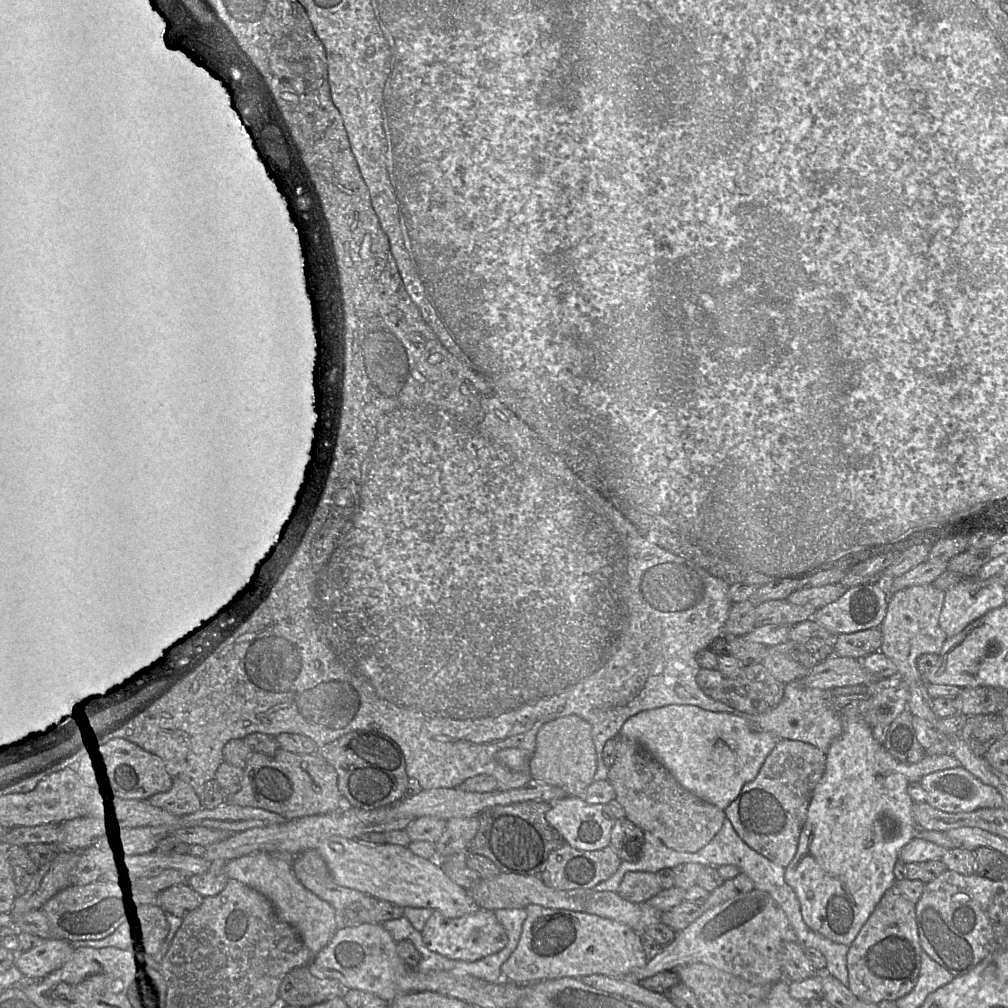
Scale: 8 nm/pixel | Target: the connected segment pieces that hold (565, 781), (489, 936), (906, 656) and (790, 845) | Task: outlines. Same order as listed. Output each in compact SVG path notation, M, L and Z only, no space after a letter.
M568 715L542 725L529 762L529 774L533 780L563 788L566 797L583 798L586 789L594 782L596 770L596 750L590 723L577 715Z
M479 908L459 918L446 918L434 910L421 931L425 946L432 952L452 960L467 962L477 961L483 957L502 950L508 942L504 927L496 918L494 911Z
M932 584L913 586L892 593L889 598L886 616L880 626L882 644L879 651L891 659L897 667L898 677L907 683L910 700L907 709L935 726L939 717L932 709L932 701L927 684L917 669L917 659L923 654L939 654L947 635L939 626L939 617L945 598L945 591Z
M779 740L755 779L725 809L735 832L751 849L786 868L794 858L813 792L826 768L826 753L802 741Z

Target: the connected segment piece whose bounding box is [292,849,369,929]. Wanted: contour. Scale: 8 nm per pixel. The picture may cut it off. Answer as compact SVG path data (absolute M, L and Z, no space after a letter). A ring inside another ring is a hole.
M308 849L294 856L293 871L299 882L321 900L329 903L334 911L337 929L345 928L343 910L353 902L369 896L354 889L339 886L316 849Z

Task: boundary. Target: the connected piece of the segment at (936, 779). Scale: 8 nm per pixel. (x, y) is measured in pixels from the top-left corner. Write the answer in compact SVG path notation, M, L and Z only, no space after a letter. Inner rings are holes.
M962 766L930 773L919 783L927 793L926 803L945 812L958 813L971 812L980 808L1007 808L997 789L984 784Z

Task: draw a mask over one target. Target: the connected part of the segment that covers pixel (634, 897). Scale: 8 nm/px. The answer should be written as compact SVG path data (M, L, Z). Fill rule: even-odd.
M626 872L617 894L632 903L643 903L662 890L656 873Z

